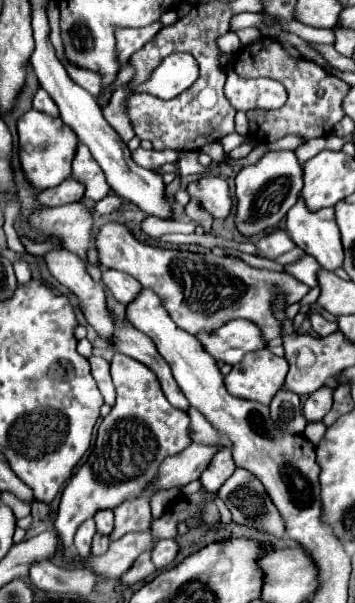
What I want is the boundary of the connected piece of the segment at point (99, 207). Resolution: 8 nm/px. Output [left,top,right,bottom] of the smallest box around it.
[94,195,122,215]

